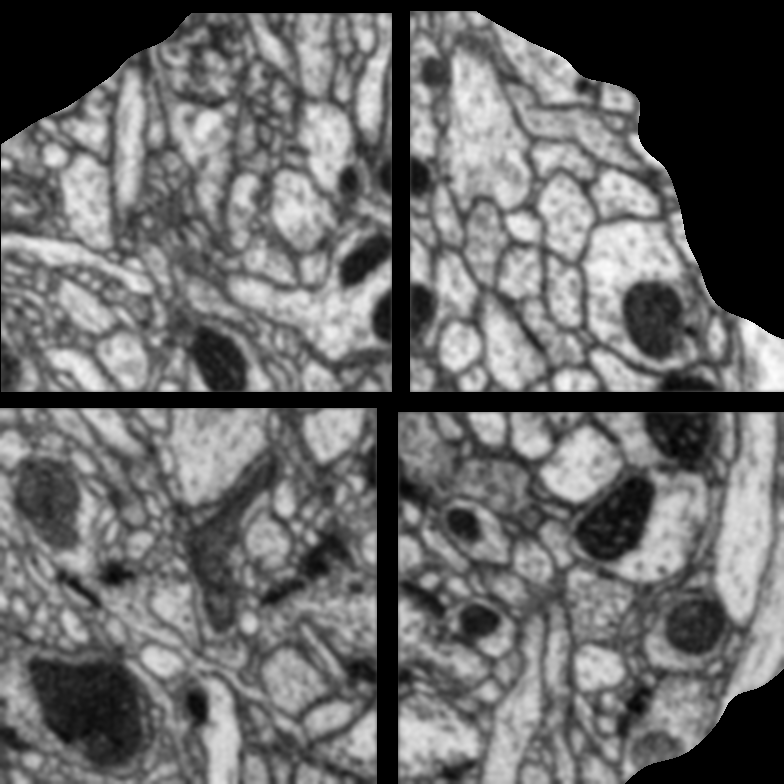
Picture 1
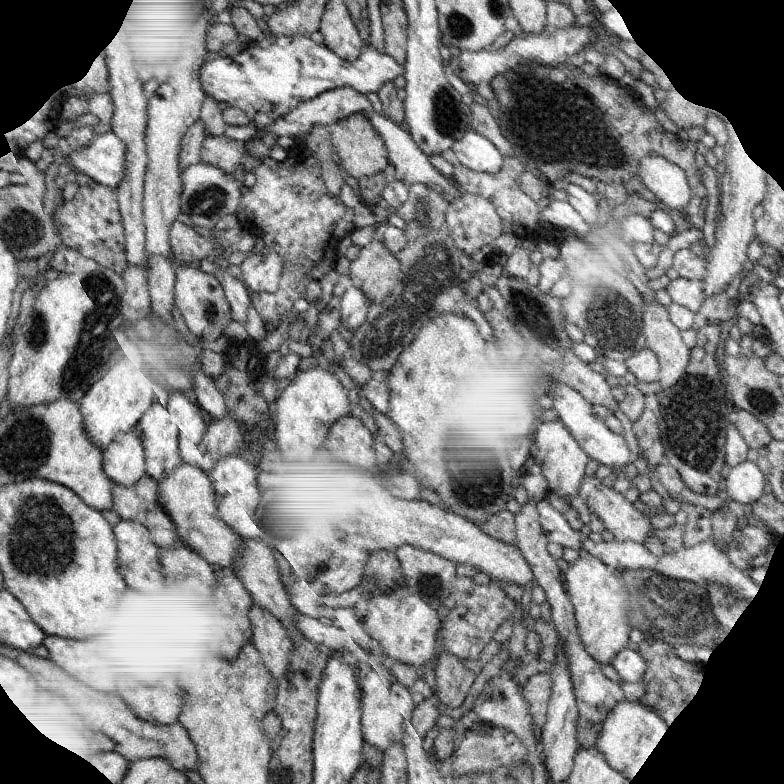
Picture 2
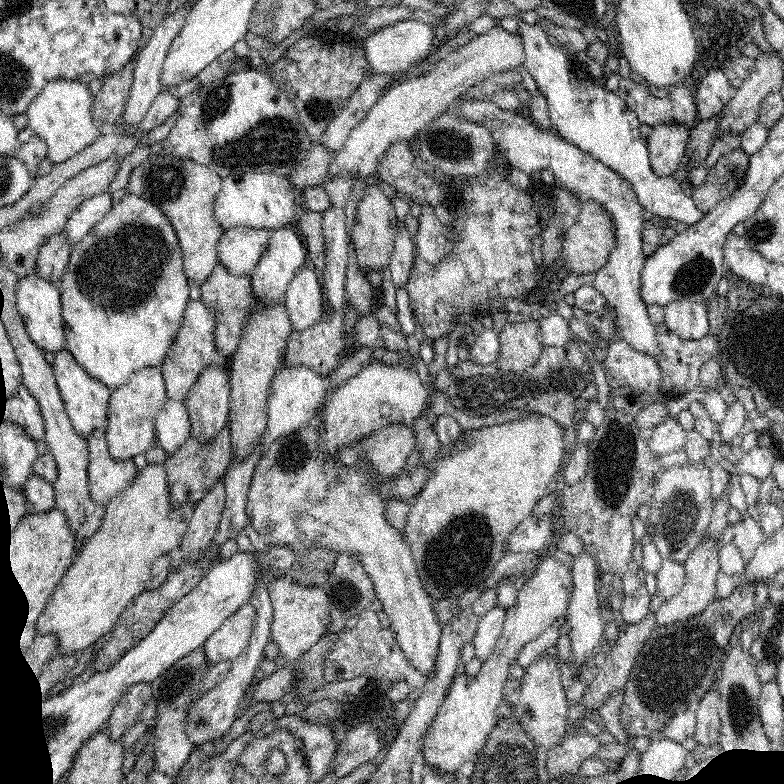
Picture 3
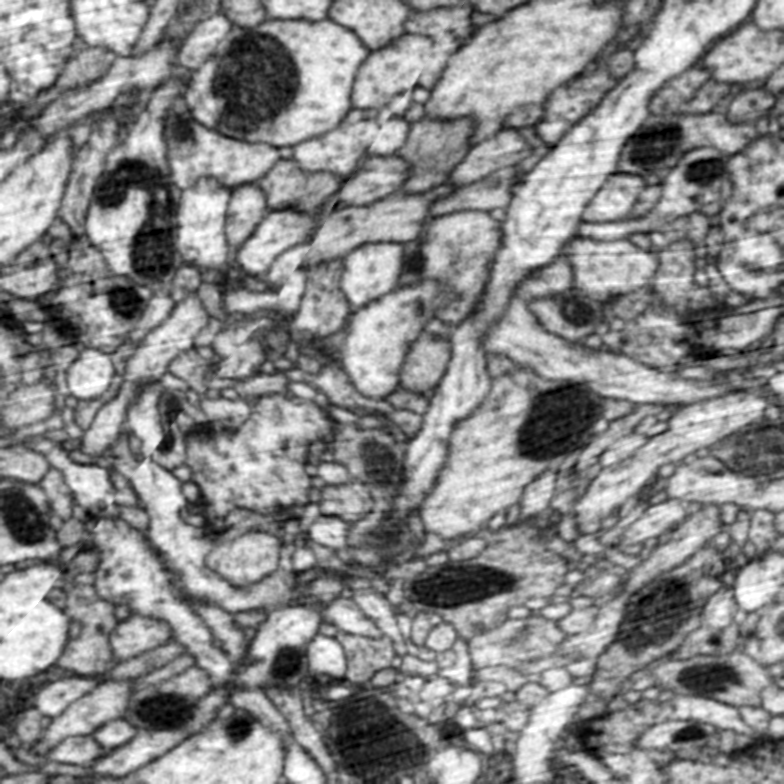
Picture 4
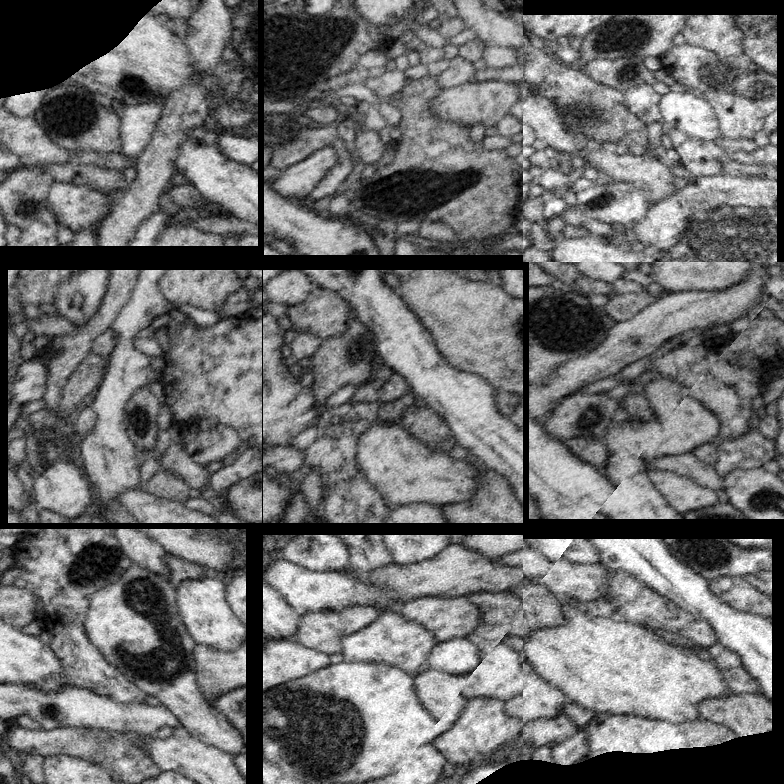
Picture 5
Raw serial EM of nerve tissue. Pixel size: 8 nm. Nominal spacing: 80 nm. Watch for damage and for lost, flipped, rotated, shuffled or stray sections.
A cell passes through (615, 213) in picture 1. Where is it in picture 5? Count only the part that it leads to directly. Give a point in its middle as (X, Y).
(482, 729)

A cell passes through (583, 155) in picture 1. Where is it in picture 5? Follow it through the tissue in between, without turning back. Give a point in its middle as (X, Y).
(534, 699)

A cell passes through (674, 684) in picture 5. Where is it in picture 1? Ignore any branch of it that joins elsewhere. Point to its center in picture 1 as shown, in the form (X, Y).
(482, 154)

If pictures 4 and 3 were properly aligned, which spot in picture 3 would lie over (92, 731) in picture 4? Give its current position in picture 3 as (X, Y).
(754, 122)

